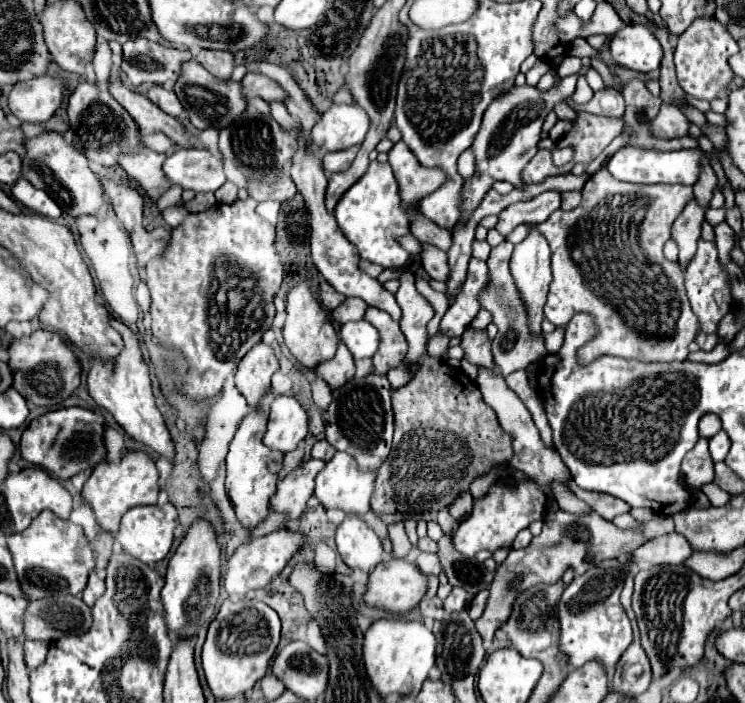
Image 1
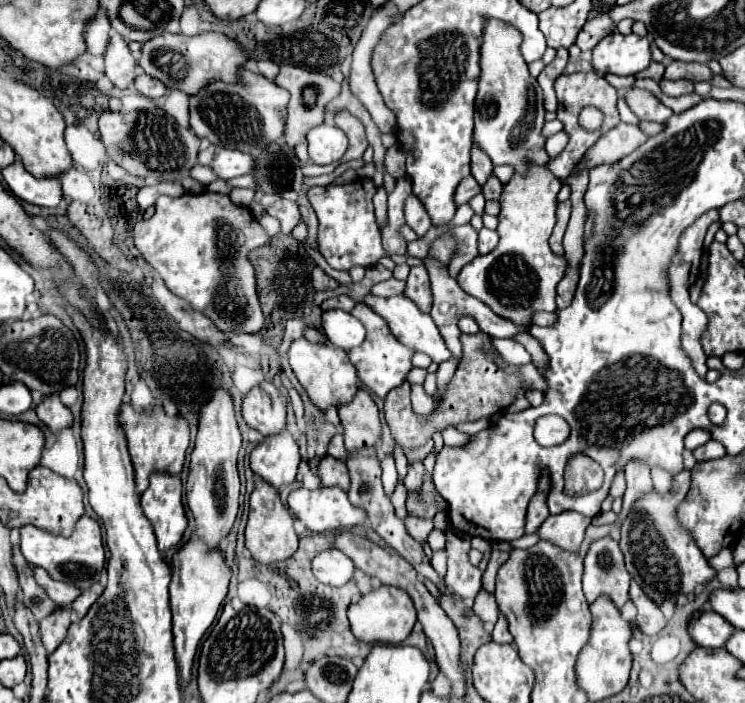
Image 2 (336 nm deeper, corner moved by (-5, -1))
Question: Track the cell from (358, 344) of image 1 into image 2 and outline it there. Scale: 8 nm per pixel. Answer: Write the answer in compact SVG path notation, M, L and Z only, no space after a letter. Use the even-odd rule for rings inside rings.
M342 309L324 311L322 329L330 339L330 343L344 351L358 347L366 337L366 329L360 325L360 321Z

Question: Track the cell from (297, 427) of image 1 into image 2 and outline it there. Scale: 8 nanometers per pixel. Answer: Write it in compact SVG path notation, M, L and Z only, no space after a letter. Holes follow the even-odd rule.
M282 431L274 437L266 437L250 453L250 469L262 481L270 483L274 489L280 489L296 481L298 463L298 445L288 431Z

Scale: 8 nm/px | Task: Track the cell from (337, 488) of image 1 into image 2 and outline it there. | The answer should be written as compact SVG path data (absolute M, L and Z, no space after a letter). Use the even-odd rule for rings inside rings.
M322 487L316 491L294 489L288 495L288 507L296 515L296 519L300 519L306 525L306 529L312 533L332 533L332 531L340 531L340 529L350 529L350 527L366 521L366 513L362 509L354 507L348 501L348 495L338 487Z

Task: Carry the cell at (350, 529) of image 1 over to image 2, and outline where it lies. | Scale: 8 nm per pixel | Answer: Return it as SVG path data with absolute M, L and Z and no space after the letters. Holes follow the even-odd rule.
M328 549L312 559L312 573L320 583L340 587L352 579L354 563L342 551Z

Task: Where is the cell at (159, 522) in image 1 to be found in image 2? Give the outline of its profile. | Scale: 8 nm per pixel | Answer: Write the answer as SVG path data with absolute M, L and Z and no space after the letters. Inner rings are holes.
M164 471L152 473L150 485L142 493L142 509L154 527L158 549L162 553L182 541L188 519L182 505L180 475L170 475Z

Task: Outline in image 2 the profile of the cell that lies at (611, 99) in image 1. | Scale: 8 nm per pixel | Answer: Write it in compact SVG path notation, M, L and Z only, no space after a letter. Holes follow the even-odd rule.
M620 97L618 99L618 111L620 111L620 119L624 123L632 123L632 125L638 125L638 117L634 117L634 113L630 111L630 107L626 105L626 101Z

